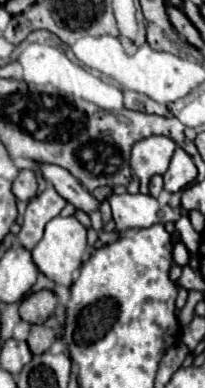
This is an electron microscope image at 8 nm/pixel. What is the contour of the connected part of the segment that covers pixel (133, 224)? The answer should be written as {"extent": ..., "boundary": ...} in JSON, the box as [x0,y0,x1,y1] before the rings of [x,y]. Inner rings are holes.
{"extent":[108,194,180,232],"boundary":[[[112,194],[108,202],[118,232],[130,228],[150,228],[154,224],[176,222],[180,218],[180,214],[174,212],[168,204],[162,206],[156,198],[144,194]]]}

